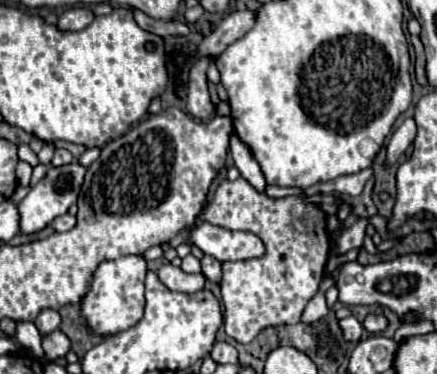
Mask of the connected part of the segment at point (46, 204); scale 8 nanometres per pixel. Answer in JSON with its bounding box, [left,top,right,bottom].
[18,162,86,234]

